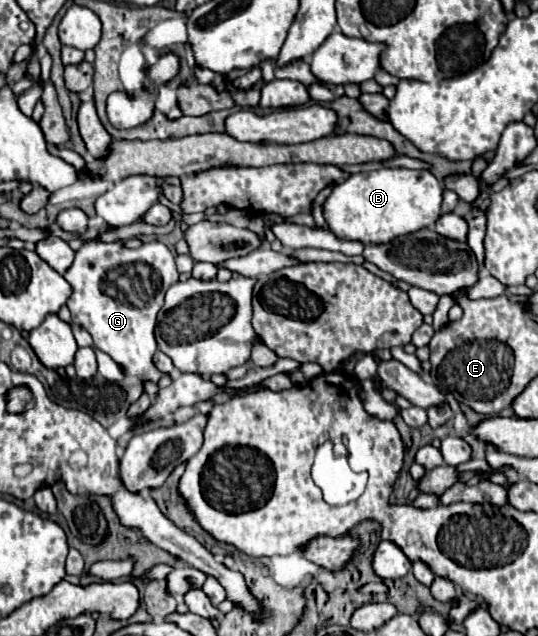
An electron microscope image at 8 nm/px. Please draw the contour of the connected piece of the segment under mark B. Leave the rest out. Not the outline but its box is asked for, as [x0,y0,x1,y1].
[323,167,443,243]

